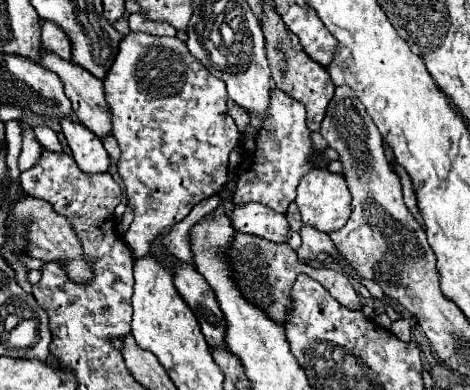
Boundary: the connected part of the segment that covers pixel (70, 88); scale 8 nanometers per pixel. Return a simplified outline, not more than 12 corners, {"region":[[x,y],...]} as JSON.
{"region":[[39,48],[77,118],[99,138],[111,132],[101,80]]}

